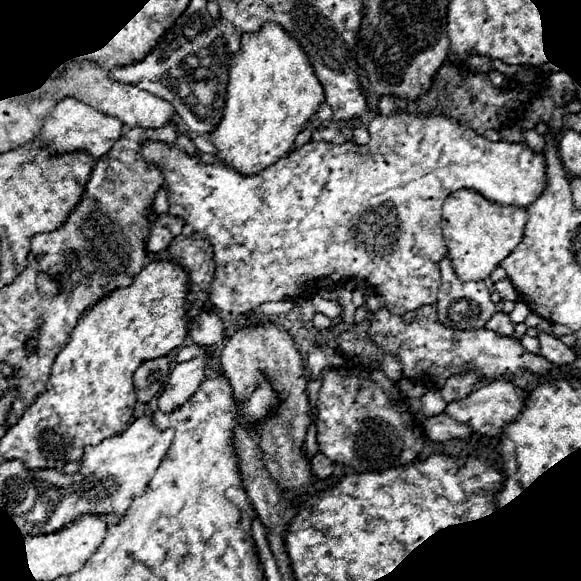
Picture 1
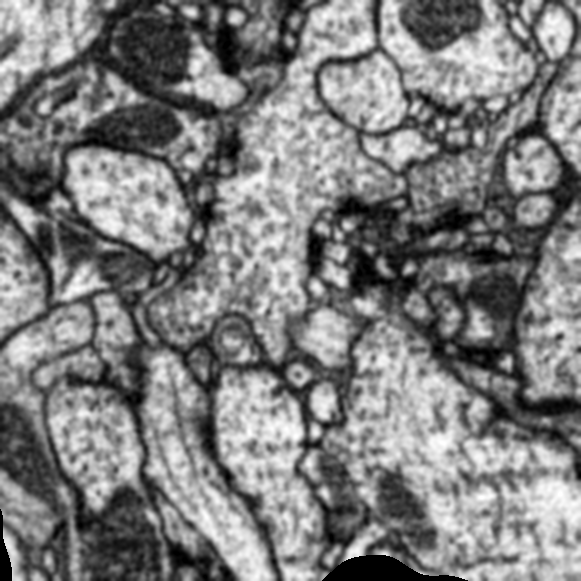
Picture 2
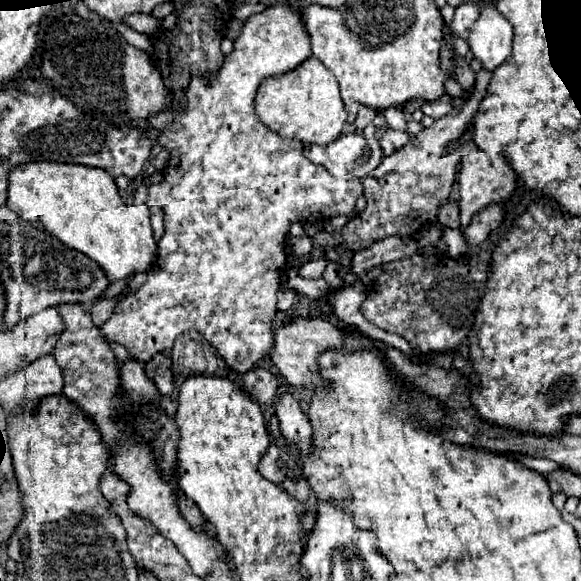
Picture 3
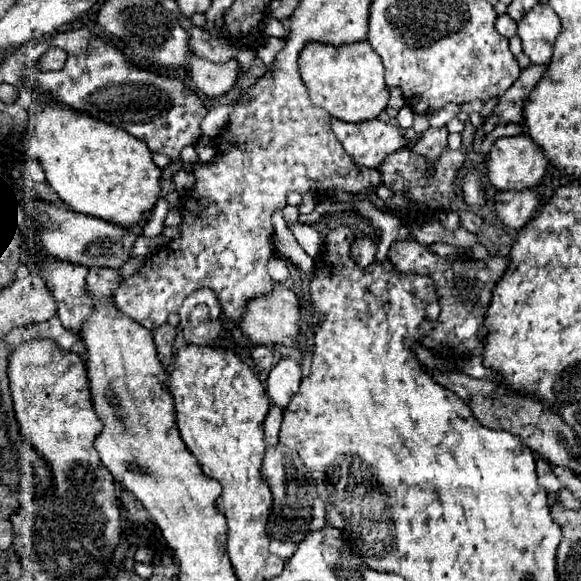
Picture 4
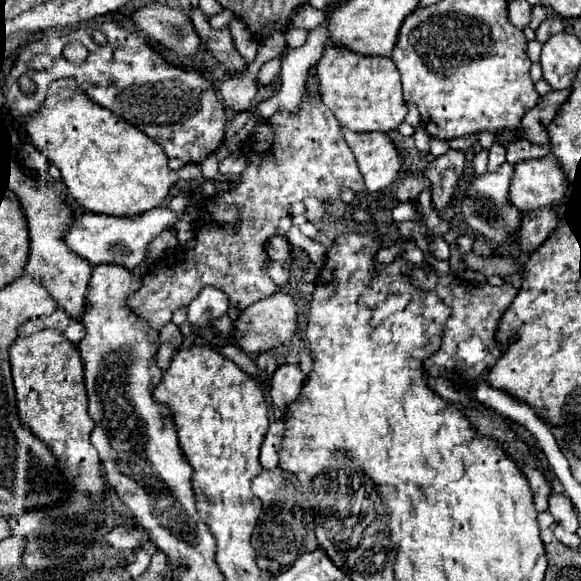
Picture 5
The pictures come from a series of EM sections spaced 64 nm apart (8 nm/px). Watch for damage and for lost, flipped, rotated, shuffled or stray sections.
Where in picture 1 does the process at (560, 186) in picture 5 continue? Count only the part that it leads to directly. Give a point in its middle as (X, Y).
(488, 409)

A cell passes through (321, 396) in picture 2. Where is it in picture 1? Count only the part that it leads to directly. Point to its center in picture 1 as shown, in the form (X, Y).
(186, 379)

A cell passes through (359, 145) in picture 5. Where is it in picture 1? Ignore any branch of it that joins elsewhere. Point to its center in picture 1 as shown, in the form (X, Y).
(462, 306)

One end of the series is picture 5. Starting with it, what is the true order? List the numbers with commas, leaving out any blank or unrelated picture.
5, 4, 2, 3, 1

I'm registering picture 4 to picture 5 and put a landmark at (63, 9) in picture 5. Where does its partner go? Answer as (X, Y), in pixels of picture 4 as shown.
(40, 12)

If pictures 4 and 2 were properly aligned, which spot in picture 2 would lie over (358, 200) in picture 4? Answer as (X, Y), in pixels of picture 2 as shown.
(385, 207)

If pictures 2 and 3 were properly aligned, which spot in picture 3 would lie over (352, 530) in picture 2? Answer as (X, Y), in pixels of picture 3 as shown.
(315, 535)

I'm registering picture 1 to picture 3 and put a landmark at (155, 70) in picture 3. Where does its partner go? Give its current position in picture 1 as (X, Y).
(435, 86)

